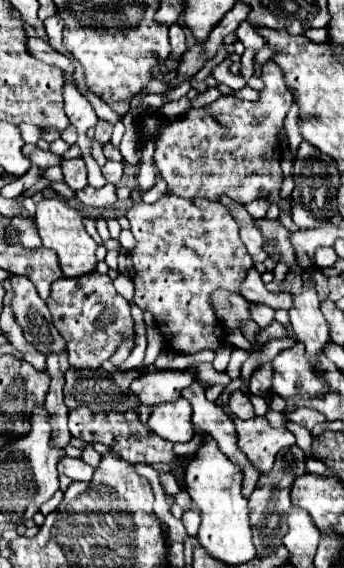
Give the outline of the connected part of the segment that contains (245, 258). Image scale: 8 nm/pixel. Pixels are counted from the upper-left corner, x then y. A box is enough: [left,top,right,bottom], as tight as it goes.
[127,191,253,353]

